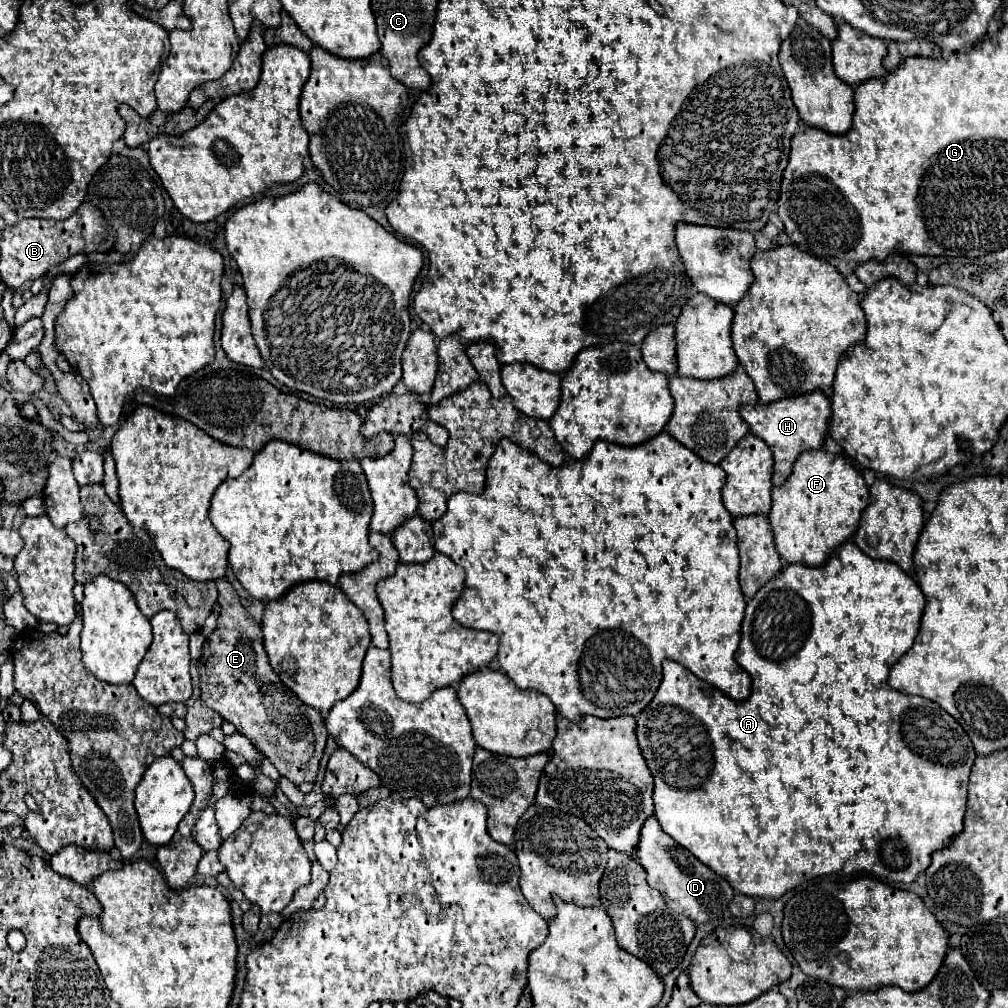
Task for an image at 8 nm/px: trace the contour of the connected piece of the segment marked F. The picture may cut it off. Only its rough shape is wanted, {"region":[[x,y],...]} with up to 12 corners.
{"region":[[805,450],[767,514],[783,562],[821,566],[869,490],[859,470]]}

